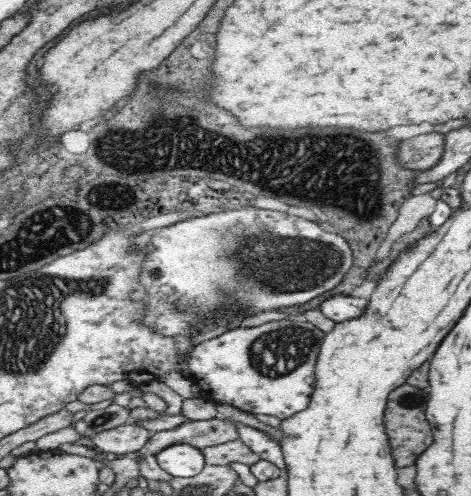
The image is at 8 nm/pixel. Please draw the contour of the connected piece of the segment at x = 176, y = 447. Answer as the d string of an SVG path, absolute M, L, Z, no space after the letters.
M176 443L166 448L160 449L156 454L157 463L172 477L192 478L202 472L206 464L204 453L192 444Z

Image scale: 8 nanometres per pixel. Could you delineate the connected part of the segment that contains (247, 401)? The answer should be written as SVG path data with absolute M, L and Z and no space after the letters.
M289 316L254 328L236 328L201 342L190 352L188 377L200 387L201 397L208 402L228 403L250 412L270 414L285 419L304 410L311 402L315 388L315 366L325 332L306 317Z

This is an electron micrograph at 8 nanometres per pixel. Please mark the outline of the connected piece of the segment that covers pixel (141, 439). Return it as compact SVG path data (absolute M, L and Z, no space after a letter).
M126 424L104 430L94 437L90 437L86 443L101 454L114 452L114 454L124 456L142 450L150 441L152 434L153 432L140 425Z

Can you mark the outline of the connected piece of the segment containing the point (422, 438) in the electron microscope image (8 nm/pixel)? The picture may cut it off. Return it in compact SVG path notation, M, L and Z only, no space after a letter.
M408 384L396 387L388 397L384 412L384 427L389 439L392 456L397 468L416 463L418 456L432 444L432 428L426 418L427 390Z

